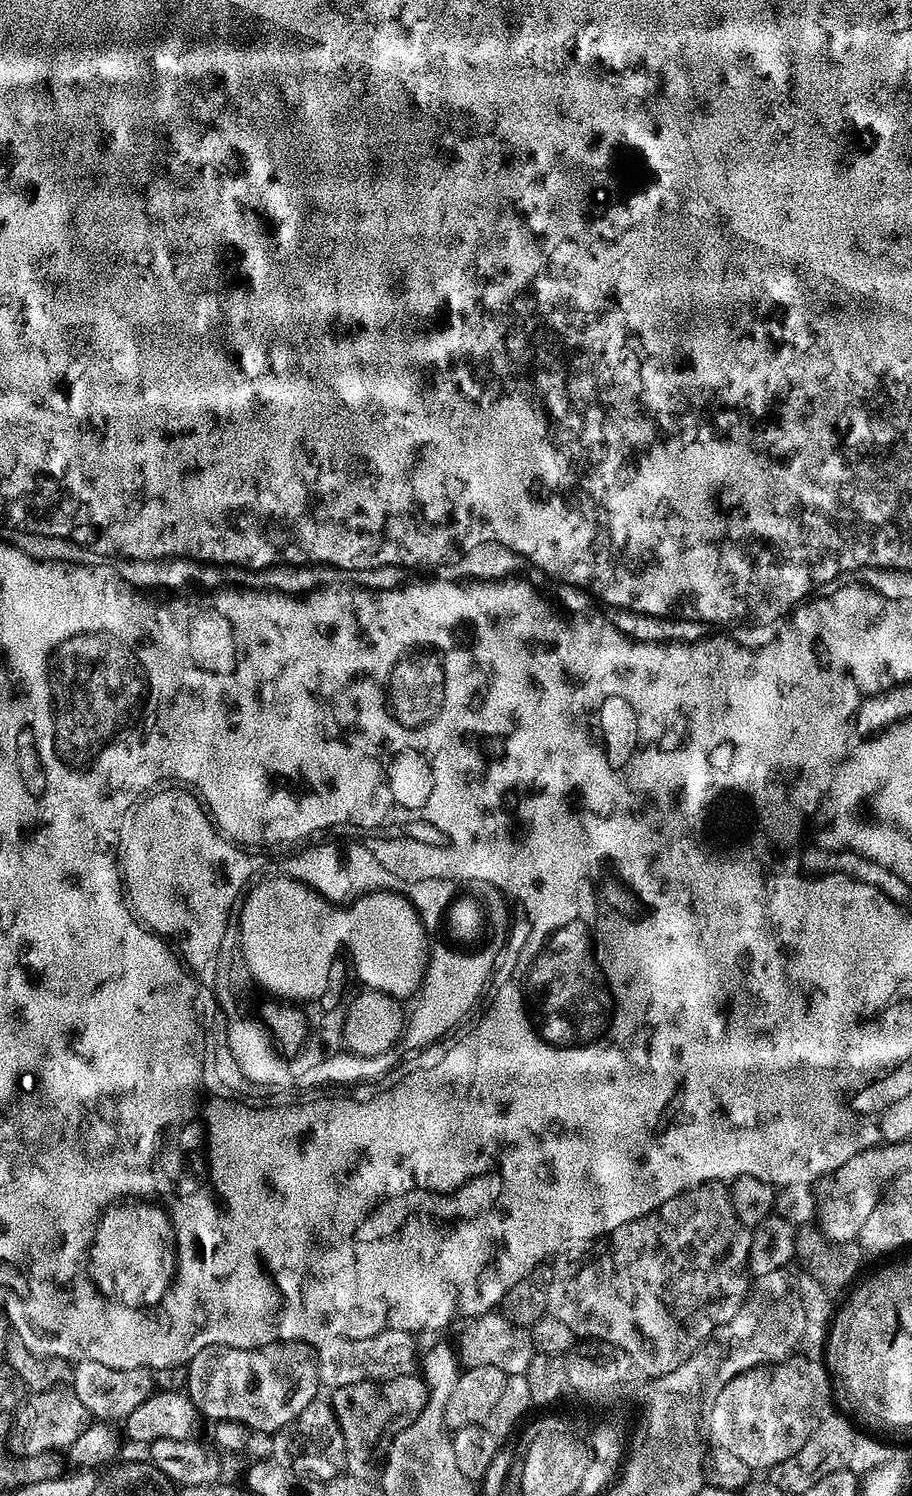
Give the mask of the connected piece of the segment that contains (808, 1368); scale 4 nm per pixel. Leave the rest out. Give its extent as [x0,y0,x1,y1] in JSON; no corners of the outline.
[706,1354,832,1470]

